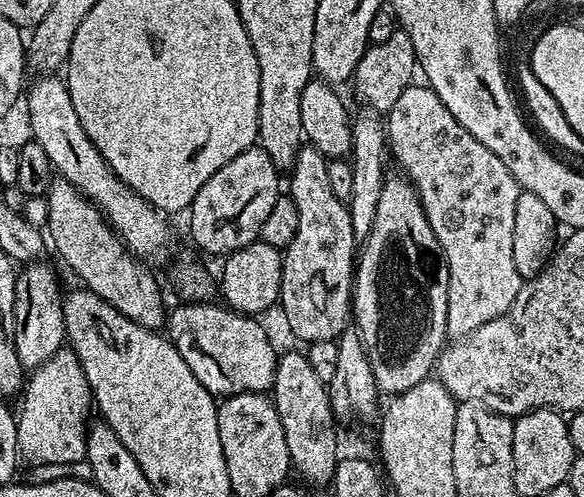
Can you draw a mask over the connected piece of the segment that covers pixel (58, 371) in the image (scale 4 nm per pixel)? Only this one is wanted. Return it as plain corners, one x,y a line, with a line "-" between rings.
71,348
60,349
45,365
33,370
22,390
24,406
18,409
16,430
21,462
32,465
72,465
75,461
83,462
88,452
88,408
94,405
92,389
88,386
82,363

